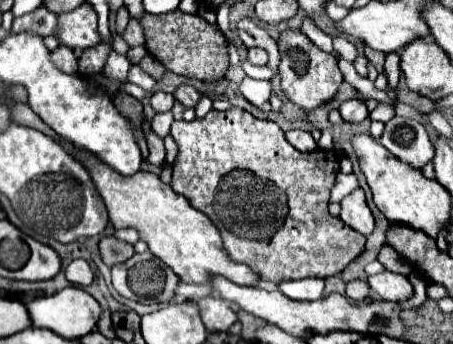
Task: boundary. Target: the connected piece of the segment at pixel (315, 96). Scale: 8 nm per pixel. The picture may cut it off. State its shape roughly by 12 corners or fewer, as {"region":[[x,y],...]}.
{"region":[[302,31],[278,39],[286,97],[316,109],[336,95],[338,61]]}

